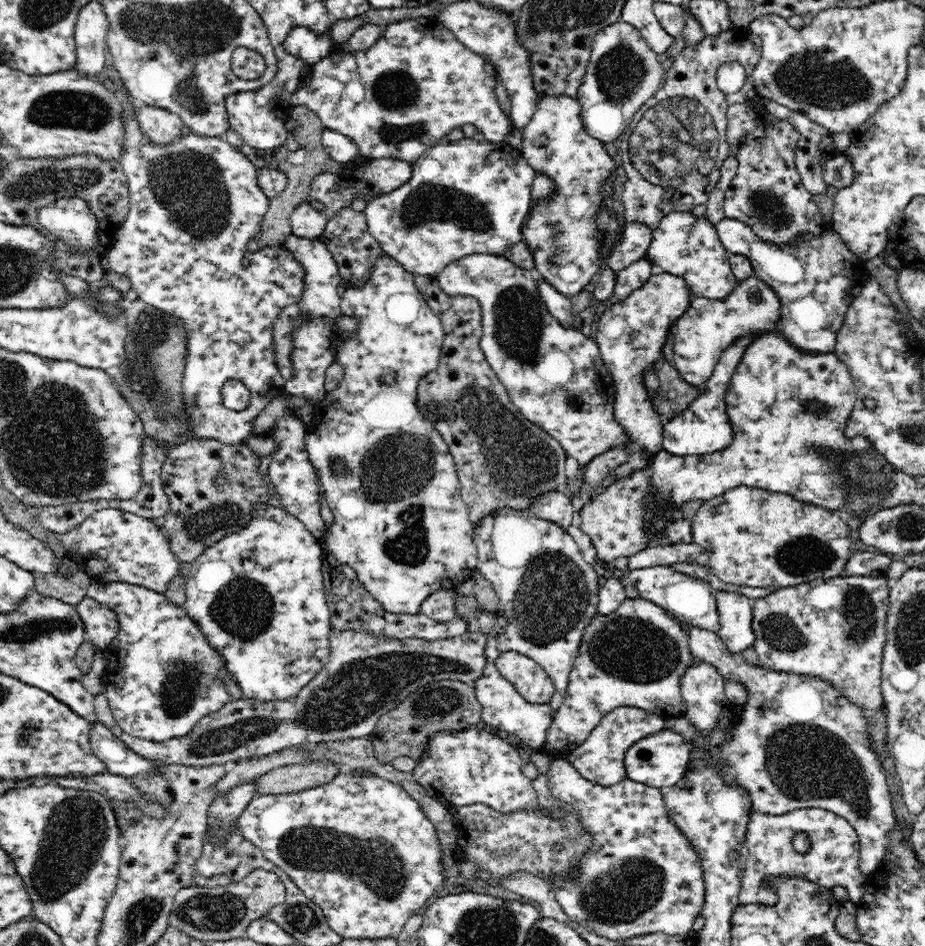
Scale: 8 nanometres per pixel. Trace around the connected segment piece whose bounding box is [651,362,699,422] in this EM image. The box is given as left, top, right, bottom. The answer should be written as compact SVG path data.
M659 362L655 373L660 385L656 396L651 397L651 403L666 422L684 412L698 396L699 389L686 383L671 363Z

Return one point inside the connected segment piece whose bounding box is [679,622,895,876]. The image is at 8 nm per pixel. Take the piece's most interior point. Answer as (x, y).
(799, 743)

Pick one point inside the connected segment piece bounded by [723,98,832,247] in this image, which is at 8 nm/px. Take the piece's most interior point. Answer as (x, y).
(766, 194)

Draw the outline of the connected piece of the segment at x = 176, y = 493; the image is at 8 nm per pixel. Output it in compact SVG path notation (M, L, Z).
M185 439L175 446L167 447L167 457L161 470L164 492L170 501L170 510L165 514L164 534L171 543L172 552L182 562L192 563L200 554L218 540L242 530L252 518L252 506L267 503L278 506L278 497L266 477L260 472L258 455L244 442L228 445L214 439Z

